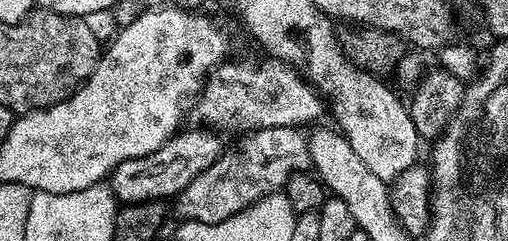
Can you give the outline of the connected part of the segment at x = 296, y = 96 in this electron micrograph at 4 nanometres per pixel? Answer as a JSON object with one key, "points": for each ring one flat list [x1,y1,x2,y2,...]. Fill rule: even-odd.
{"points":[[264,58,261,64,232,63,220,64,208,73,194,104,201,125,247,134,260,128,300,128,325,115,325,97,288,64,271,58]]}

